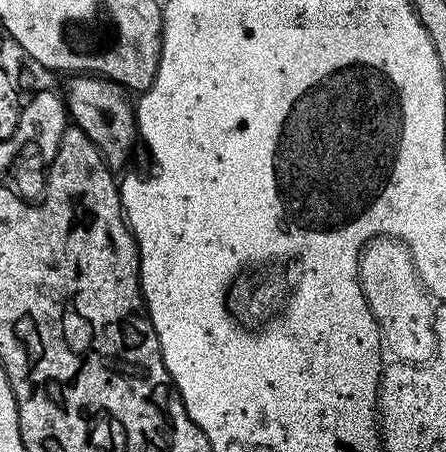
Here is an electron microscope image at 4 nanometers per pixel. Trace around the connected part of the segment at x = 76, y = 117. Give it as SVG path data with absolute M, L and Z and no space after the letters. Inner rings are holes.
M74 75L67 81L70 82L64 88L64 100L69 120L84 131L88 139L92 139L95 147L102 152L107 167L112 171L125 170L134 144L137 146L140 141L136 109L132 101L126 98L129 97L127 90L115 81L93 75Z

